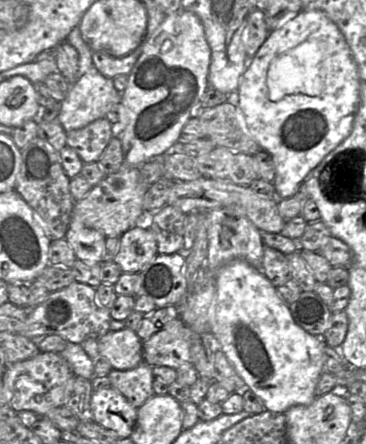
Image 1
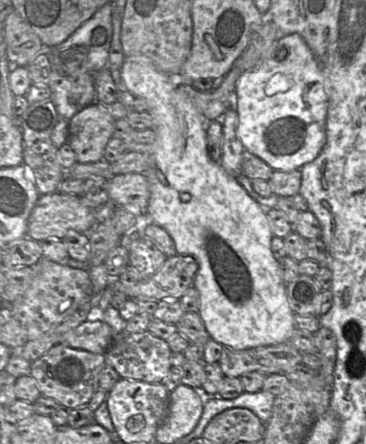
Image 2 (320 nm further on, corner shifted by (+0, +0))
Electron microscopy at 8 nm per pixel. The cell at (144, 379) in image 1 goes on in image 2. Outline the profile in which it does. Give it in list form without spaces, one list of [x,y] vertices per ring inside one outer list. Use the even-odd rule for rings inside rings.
[[[151,332],[121,333],[115,335],[114,342],[105,355],[106,364],[112,366],[121,378],[138,380],[152,384],[163,384],[172,365],[172,351],[167,341]]]

